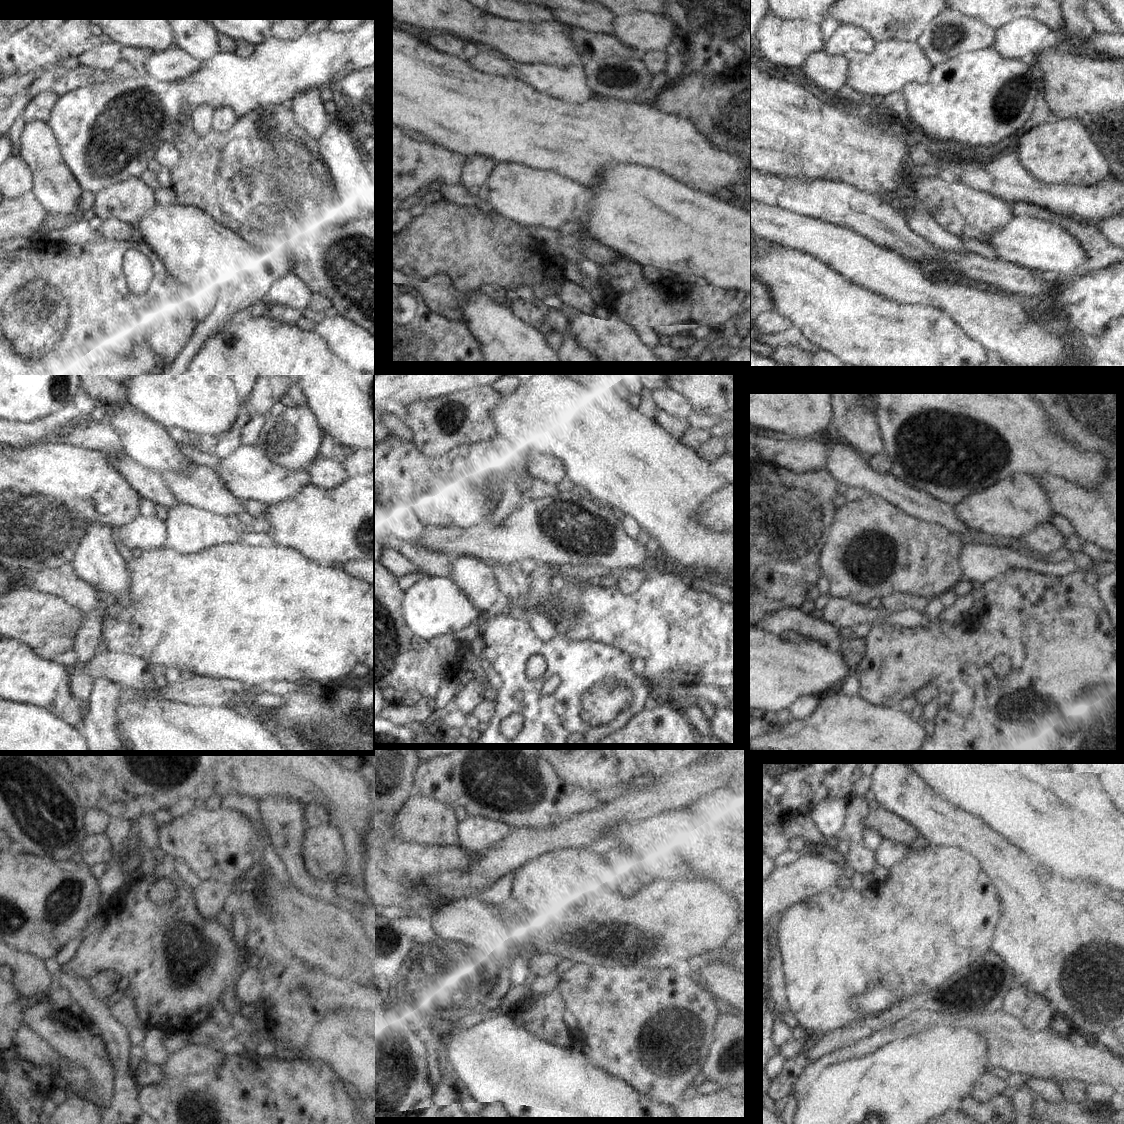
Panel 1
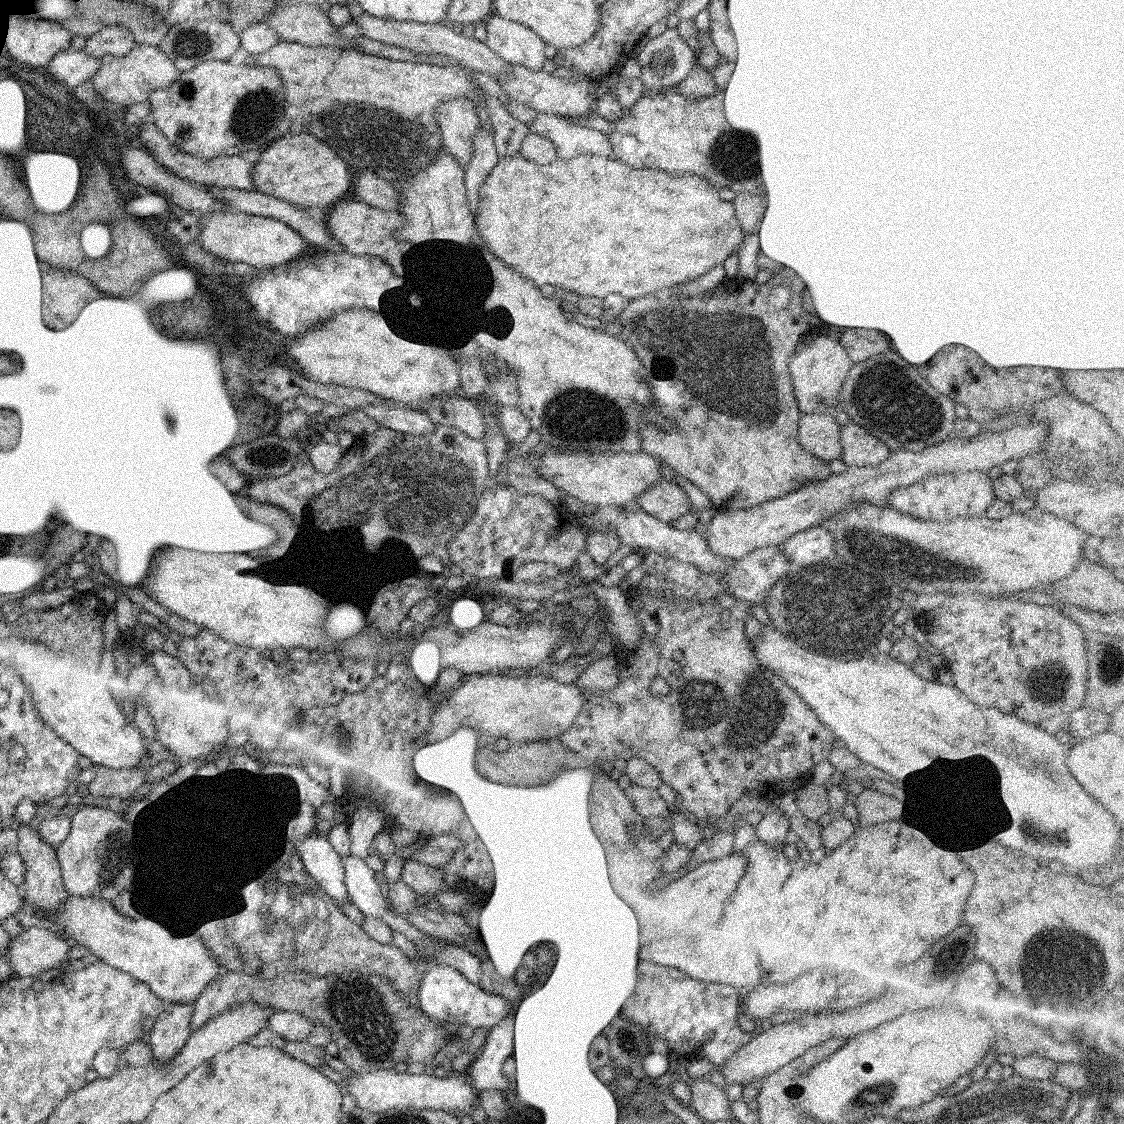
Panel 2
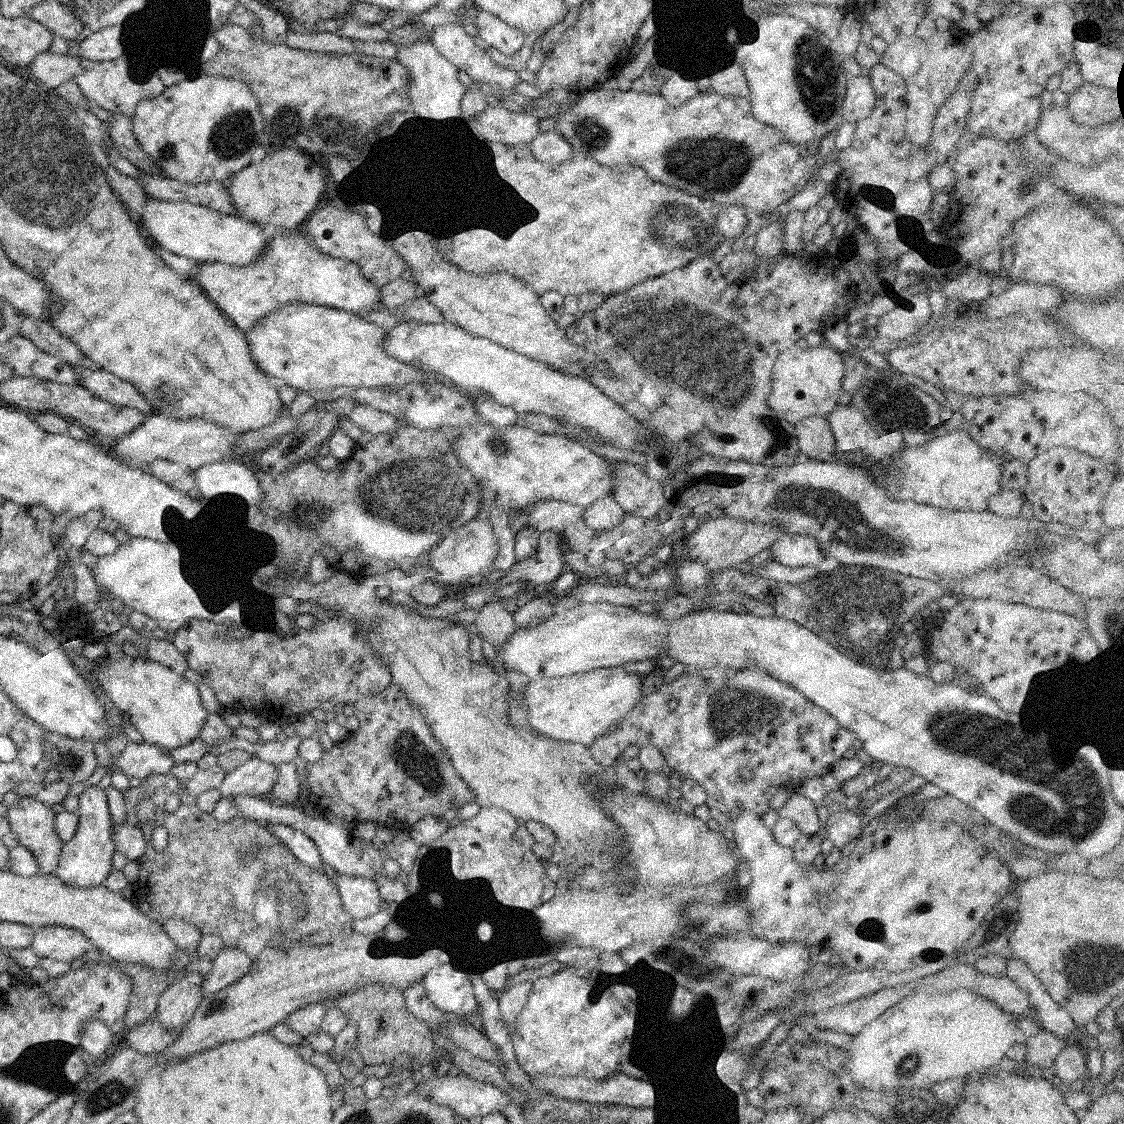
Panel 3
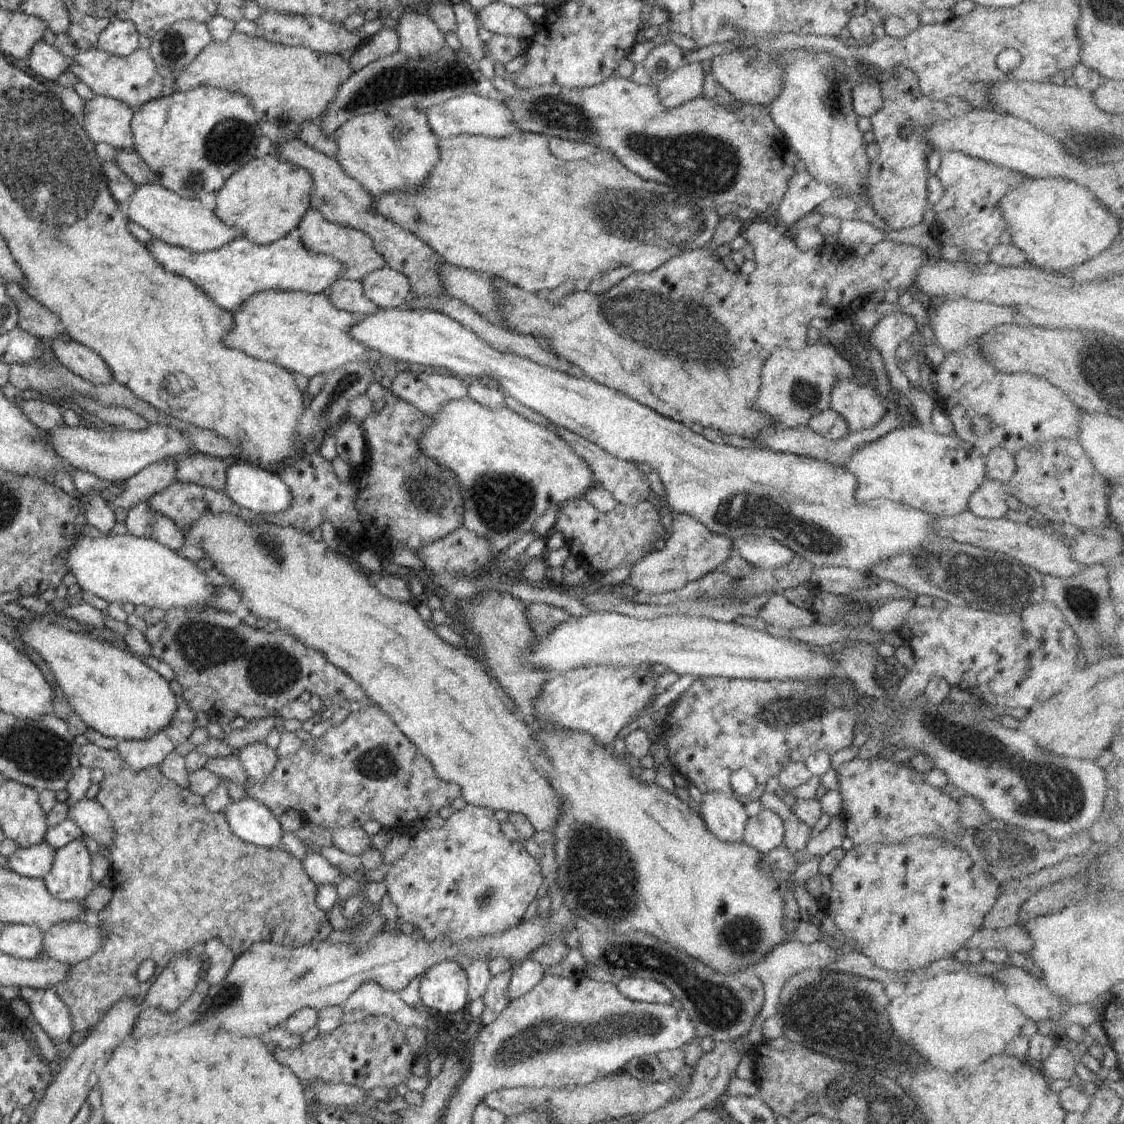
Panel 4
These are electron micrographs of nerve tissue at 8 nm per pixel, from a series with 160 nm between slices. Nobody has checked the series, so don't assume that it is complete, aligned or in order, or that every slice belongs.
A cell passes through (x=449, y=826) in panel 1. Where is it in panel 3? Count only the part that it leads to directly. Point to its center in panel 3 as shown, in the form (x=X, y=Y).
(x=816, y=440)

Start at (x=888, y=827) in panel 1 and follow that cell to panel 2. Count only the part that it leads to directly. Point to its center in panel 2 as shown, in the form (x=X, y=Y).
(x=874, y=808)

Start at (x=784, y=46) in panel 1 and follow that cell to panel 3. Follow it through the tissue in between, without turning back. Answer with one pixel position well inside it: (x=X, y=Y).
(x=19, y=41)

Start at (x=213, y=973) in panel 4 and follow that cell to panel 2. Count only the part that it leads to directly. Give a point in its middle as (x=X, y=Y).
(x=375, y=1027)

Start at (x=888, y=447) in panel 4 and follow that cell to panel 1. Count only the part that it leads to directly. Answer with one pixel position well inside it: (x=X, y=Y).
(x=562, y=885)

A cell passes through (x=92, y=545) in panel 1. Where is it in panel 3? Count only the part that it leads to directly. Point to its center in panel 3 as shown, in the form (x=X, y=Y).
(x=436, y=94)

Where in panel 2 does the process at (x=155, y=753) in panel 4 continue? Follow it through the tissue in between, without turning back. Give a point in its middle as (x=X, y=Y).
(x=109, y=783)

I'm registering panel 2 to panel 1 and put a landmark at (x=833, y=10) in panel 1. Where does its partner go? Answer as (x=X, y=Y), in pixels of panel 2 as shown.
(x=93, y=14)

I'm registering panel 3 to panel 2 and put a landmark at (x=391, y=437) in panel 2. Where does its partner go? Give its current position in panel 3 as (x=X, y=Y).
(x=389, y=443)

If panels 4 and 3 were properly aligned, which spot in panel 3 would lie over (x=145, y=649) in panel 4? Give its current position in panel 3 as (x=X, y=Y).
(x=156, y=646)

